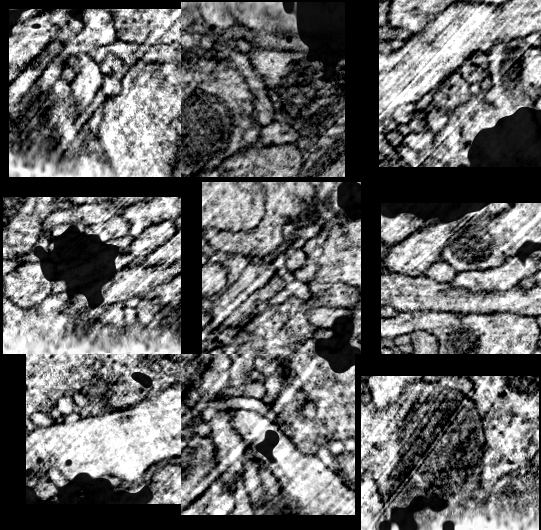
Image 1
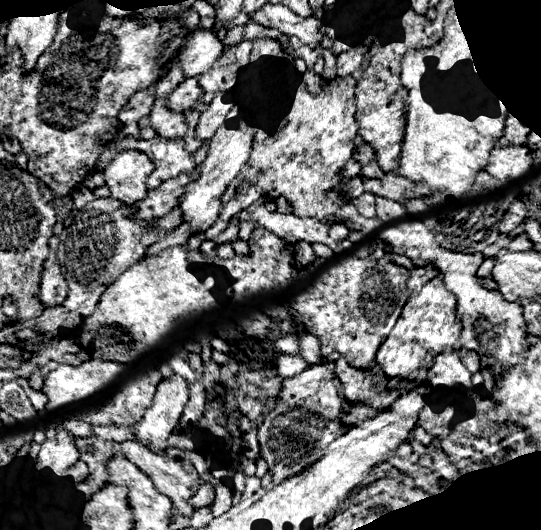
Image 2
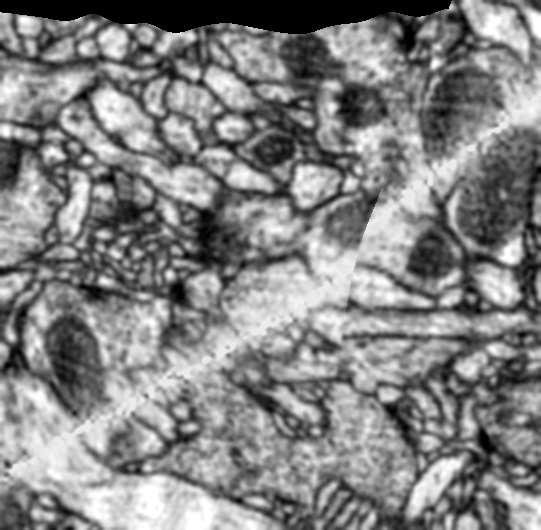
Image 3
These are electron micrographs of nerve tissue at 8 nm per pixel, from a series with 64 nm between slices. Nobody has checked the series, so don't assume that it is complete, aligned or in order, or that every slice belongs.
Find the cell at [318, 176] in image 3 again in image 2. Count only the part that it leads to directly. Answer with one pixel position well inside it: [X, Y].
[125, 175]

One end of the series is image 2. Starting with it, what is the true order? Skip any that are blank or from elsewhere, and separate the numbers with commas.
2, 1, 3

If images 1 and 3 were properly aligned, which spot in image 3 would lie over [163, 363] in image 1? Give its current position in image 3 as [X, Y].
[177, 454]

